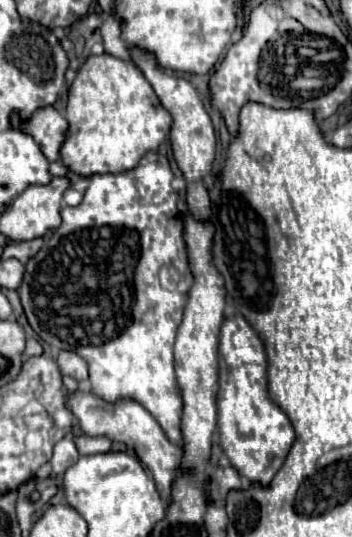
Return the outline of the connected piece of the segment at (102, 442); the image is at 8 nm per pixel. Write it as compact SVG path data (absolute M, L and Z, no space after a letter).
M75 437L75 444L80 455L90 455L95 453L105 453L111 448L111 441L105 437Z

